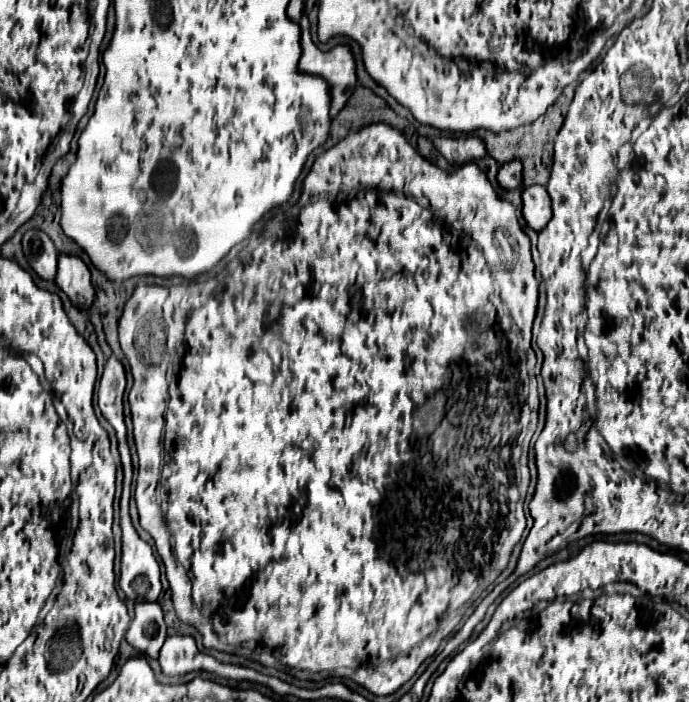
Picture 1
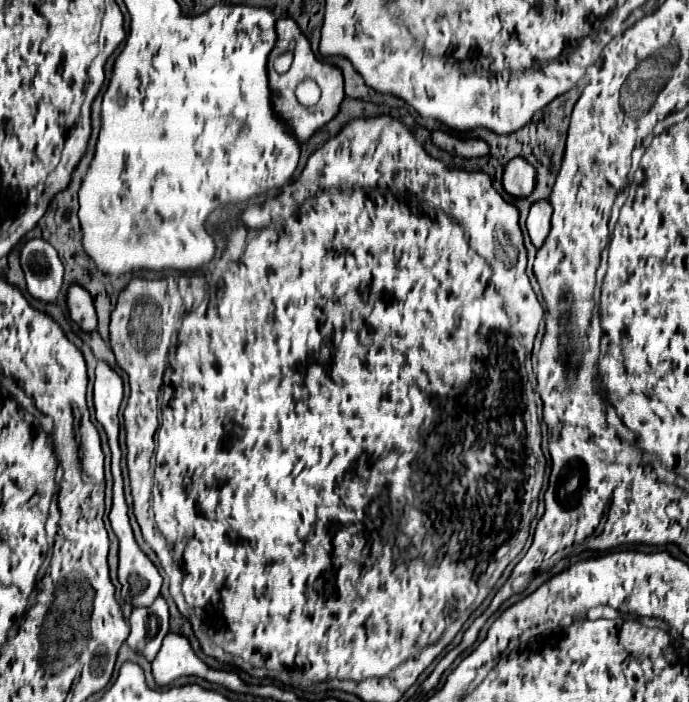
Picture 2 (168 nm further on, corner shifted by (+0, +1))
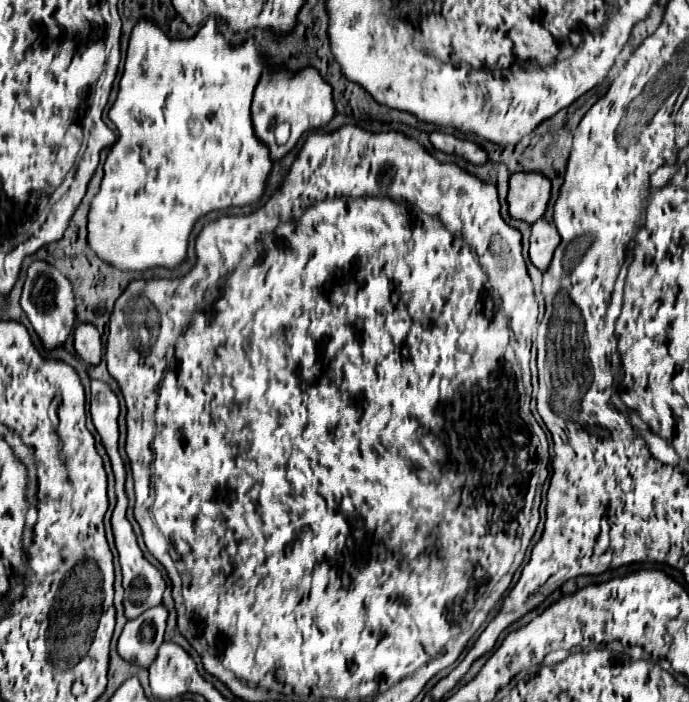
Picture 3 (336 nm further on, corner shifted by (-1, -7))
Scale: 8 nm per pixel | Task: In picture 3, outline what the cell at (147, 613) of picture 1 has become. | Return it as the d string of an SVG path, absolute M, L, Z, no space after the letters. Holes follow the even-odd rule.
M163 604L145 610L139 618L129 620L119 636L117 652L125 662L149 668L155 652L163 642L167 622L167 608Z

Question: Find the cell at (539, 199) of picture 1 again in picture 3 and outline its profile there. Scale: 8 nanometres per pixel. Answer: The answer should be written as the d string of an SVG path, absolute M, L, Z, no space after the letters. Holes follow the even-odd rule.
M539 220L531 226L531 248L529 258L535 268L545 272L551 264L551 256L559 244L559 234L555 224L547 220Z

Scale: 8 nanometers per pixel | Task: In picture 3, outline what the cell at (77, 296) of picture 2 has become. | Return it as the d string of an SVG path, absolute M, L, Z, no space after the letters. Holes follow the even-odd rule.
M79 324L75 328L75 352L77 356L91 366L97 366L103 358L103 346L101 346L101 338L95 326L91 324Z

